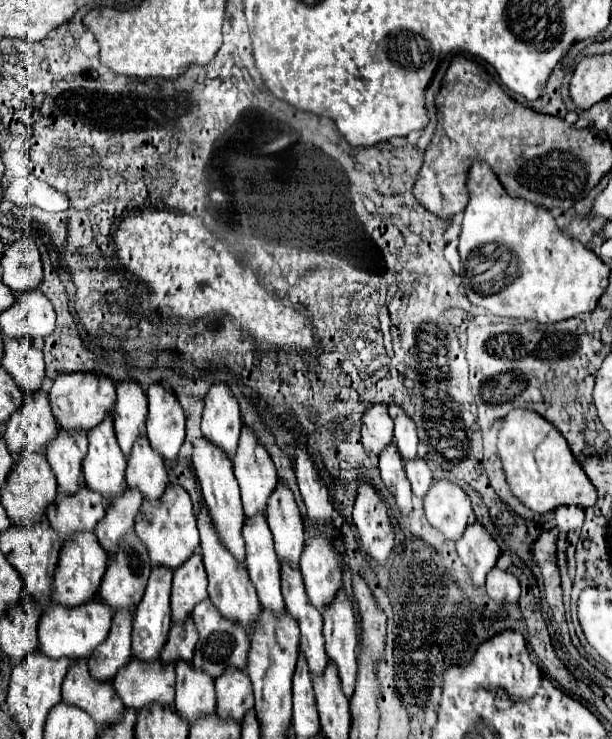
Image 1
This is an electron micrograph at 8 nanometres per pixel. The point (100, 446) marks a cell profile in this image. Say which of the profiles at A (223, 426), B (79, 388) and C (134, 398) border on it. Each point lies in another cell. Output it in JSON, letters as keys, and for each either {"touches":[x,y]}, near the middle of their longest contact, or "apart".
{"A":"apart","B":{"touches":[99,424]},"C":{"touches":[117,439]}}

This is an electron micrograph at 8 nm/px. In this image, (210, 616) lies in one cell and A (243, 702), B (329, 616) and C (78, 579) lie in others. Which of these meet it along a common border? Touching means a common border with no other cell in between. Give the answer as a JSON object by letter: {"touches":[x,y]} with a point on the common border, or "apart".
{"A":{"touches":[228,669]},"B":"apart","C":"apart"}

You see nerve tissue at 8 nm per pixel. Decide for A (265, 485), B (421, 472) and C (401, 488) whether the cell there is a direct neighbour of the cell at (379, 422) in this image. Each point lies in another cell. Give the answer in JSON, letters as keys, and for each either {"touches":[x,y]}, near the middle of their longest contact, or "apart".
{"A":"apart","B":"apart","C":{"touches":[384,448]}}

